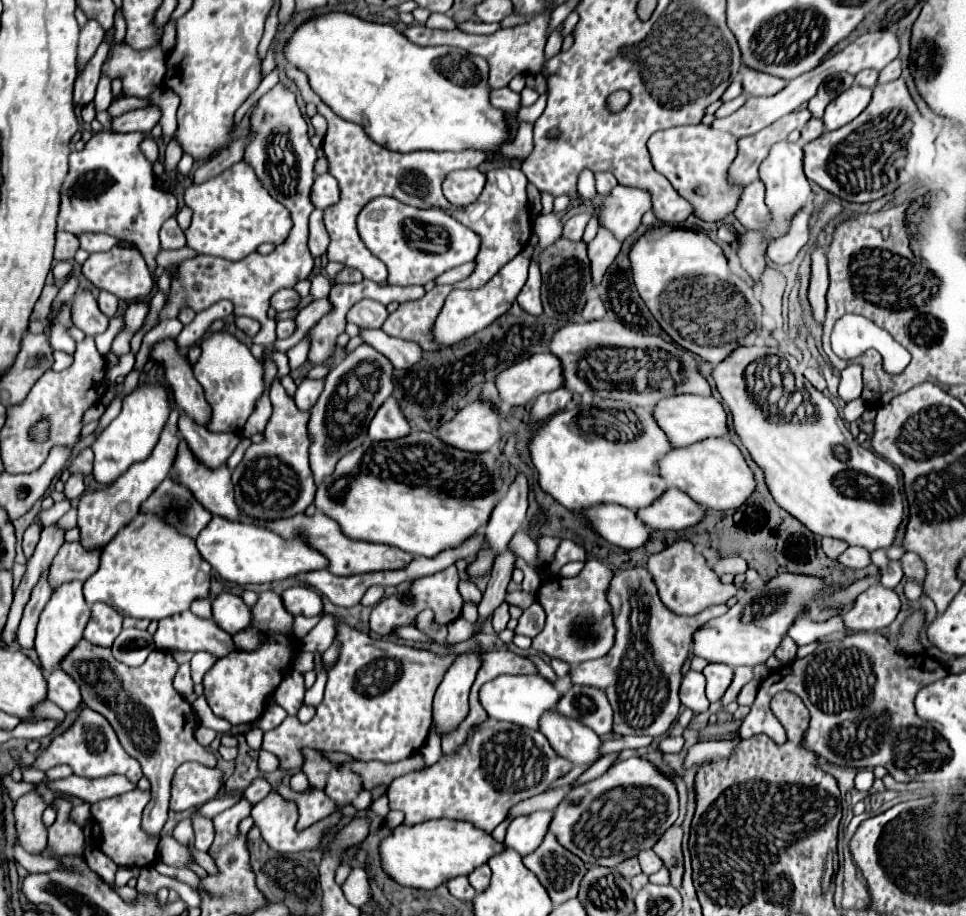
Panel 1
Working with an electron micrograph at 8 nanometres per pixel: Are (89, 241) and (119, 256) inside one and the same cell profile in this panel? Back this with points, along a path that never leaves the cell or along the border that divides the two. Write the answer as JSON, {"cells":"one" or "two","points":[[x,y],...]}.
{"cells":"two","points":[[89,254],[111,250],[113,246],[117,246],[119,243]]}

